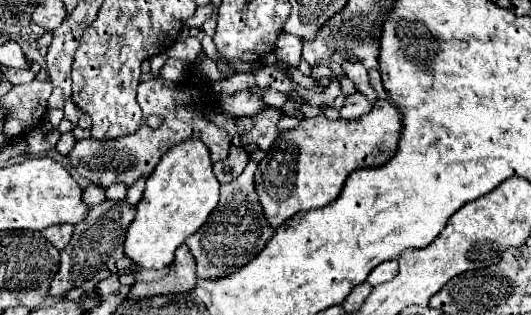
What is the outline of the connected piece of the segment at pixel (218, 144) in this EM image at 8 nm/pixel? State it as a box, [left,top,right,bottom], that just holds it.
[68,64,232,188]

